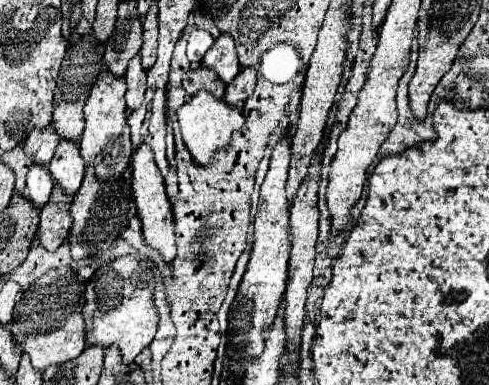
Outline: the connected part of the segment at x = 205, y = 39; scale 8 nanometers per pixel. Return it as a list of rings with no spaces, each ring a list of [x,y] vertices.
[[[196,28],[194,32],[190,32],[190,36],[188,36],[188,60],[194,64],[200,62],[204,58],[204,54],[208,52],[208,48],[212,46],[212,42],[214,42],[214,38],[206,30]]]

